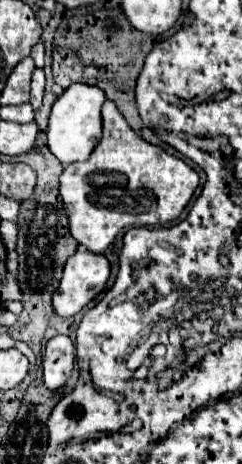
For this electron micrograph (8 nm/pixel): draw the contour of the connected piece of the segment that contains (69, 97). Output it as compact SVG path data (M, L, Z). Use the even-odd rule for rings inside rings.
M82 82L70 86L62 96L56 98L48 122L48 148L62 164L86 160L92 154L94 146L98 144L98 138L102 138L100 116L104 102L106 102L106 94L102 94L102 90Z

